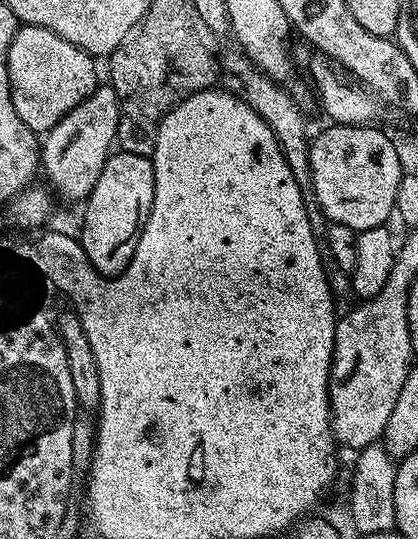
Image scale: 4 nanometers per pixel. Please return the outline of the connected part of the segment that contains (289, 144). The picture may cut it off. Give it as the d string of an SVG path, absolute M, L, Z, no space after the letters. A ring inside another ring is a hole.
M247 57L239 58L228 59L222 63L222 70L218 75L219 82L223 90L238 96L242 102L250 105L250 109L254 109L254 113L258 113L258 117L262 117L262 121L266 121L266 125L270 125L270 129L276 135L276 140L280 142L280 148L284 150L284 156L290 165L290 173L294 173L294 181L298 181L298 185L303 189L306 213L310 217L313 233L317 237L327 236L329 221L322 213L314 189L311 187L312 174L308 156L310 134L308 135L308 127L304 124L304 115L295 101L284 92L285 88L281 84L276 83L266 73L262 73Z

